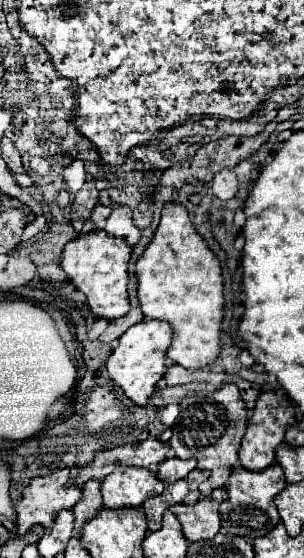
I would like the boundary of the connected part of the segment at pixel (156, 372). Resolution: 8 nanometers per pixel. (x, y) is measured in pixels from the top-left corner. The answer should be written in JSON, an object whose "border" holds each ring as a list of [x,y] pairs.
{"border":[[[140,321],[132,325],[120,339],[116,349],[110,353],[106,361],[106,369],[110,379],[122,387],[124,395],[136,403],[136,405],[146,405],[148,397],[154,393],[156,383],[162,379],[166,373],[164,365],[164,353],[170,345],[172,339],[172,327],[164,321]]]}

